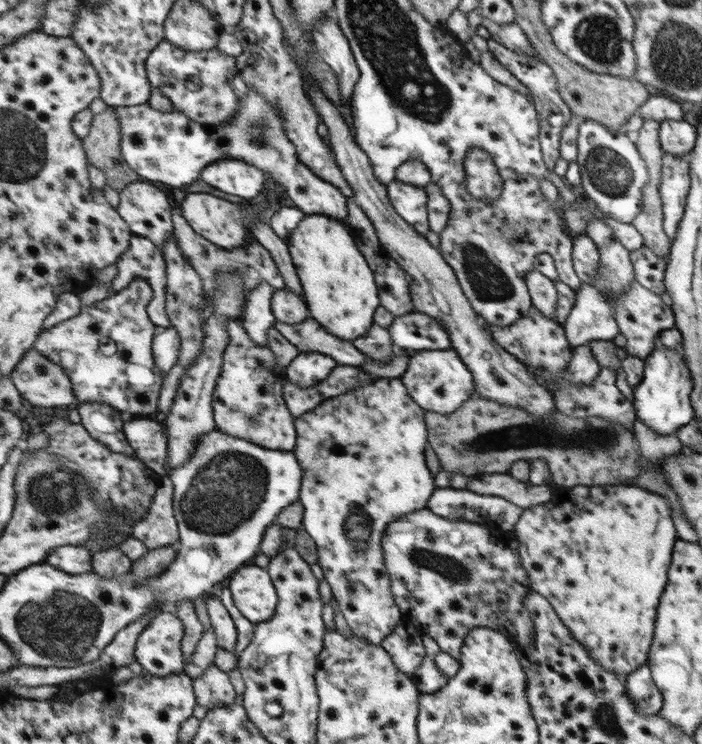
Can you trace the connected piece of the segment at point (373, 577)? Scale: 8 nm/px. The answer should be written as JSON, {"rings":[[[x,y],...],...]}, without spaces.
{"rings":[[[402,377],[382,378],[365,388],[328,398],[296,417],[295,424],[298,444],[293,453],[303,465],[302,492],[299,493],[304,508],[303,528],[316,543],[317,563],[324,571],[351,632],[381,646],[396,625],[405,621],[403,611],[395,601],[391,578],[382,557],[383,534],[398,518],[426,508],[436,490],[435,477],[427,467],[424,455],[426,444],[430,444],[426,411],[411,397]]]}

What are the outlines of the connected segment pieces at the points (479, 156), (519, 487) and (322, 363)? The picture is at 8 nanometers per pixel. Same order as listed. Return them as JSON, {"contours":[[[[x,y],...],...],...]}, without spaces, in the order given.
{"contours":[[[[478,146],[468,148],[464,172],[466,188],[473,197],[492,202],[502,194],[502,177],[488,151]]],[[[482,473],[472,476],[466,484],[466,489],[486,496],[505,498],[521,509],[548,502],[553,492],[547,484],[527,486],[524,481],[503,473]]],[[[318,352],[300,353],[288,366],[288,380],[300,388],[310,388],[326,380],[338,364],[330,355]]]]}

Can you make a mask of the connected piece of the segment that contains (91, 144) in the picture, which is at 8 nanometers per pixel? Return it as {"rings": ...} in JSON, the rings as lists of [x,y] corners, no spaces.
{"rings":[[[112,106],[106,112],[95,115],[91,133],[84,139],[91,164],[101,169],[108,178],[108,184],[119,192],[132,183],[144,180],[124,156],[123,128],[116,108]]]}

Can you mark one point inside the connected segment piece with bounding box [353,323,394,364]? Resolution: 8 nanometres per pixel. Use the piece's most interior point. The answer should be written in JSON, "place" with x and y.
{"place":[376,342]}

